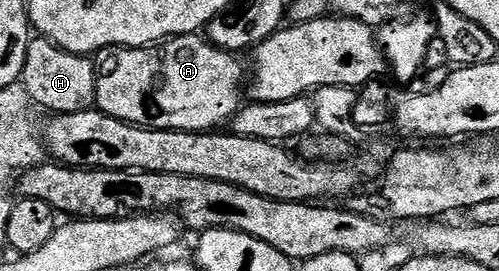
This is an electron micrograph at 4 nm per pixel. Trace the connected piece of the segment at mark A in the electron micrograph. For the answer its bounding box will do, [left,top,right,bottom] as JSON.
[97,35,247,133]

